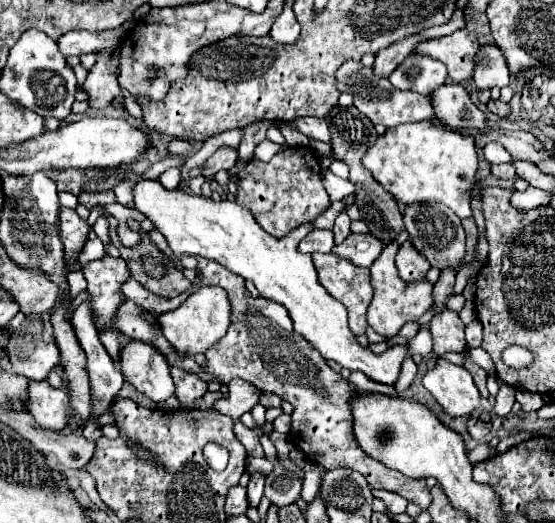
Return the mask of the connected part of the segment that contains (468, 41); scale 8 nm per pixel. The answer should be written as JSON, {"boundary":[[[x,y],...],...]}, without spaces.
{"boundary":[[[464,28],[438,40],[422,42],[416,46],[416,52],[434,56],[436,60],[444,62],[448,66],[448,76],[454,82],[464,82],[474,76],[478,48],[480,44],[478,44],[476,34]]]}

